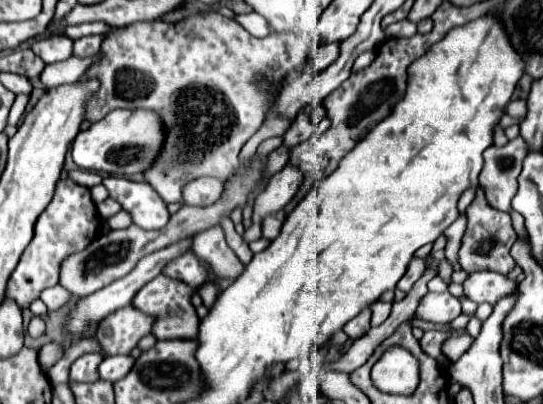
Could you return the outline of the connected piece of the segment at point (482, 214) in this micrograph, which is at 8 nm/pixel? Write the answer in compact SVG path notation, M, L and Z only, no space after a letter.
M478 188L478 194L476 194L474 202L466 210L466 216L468 216L468 228L466 228L466 234L462 238L462 246L460 246L460 252L458 252L458 260L460 260L462 270L466 270L466 272L492 270L492 272L508 274L516 266L516 262L508 254L510 246L516 240L516 232L512 228L512 218L504 212L494 210L486 202L484 192L480 188Z

